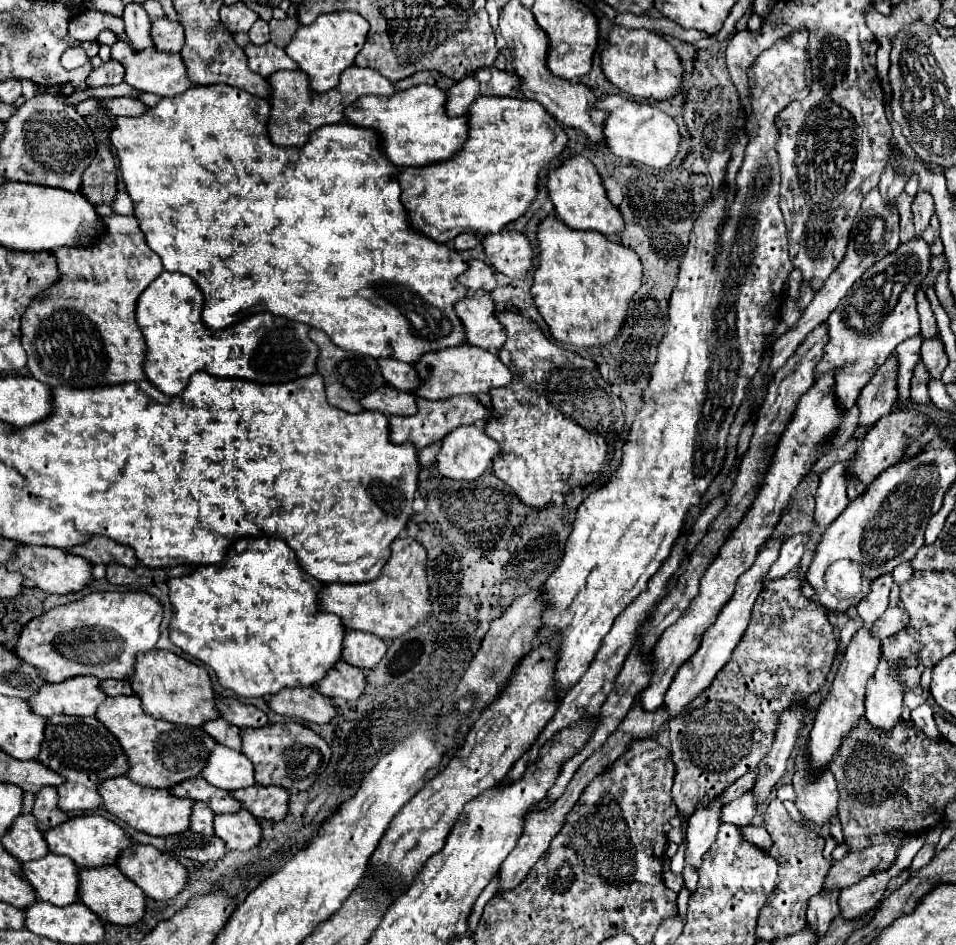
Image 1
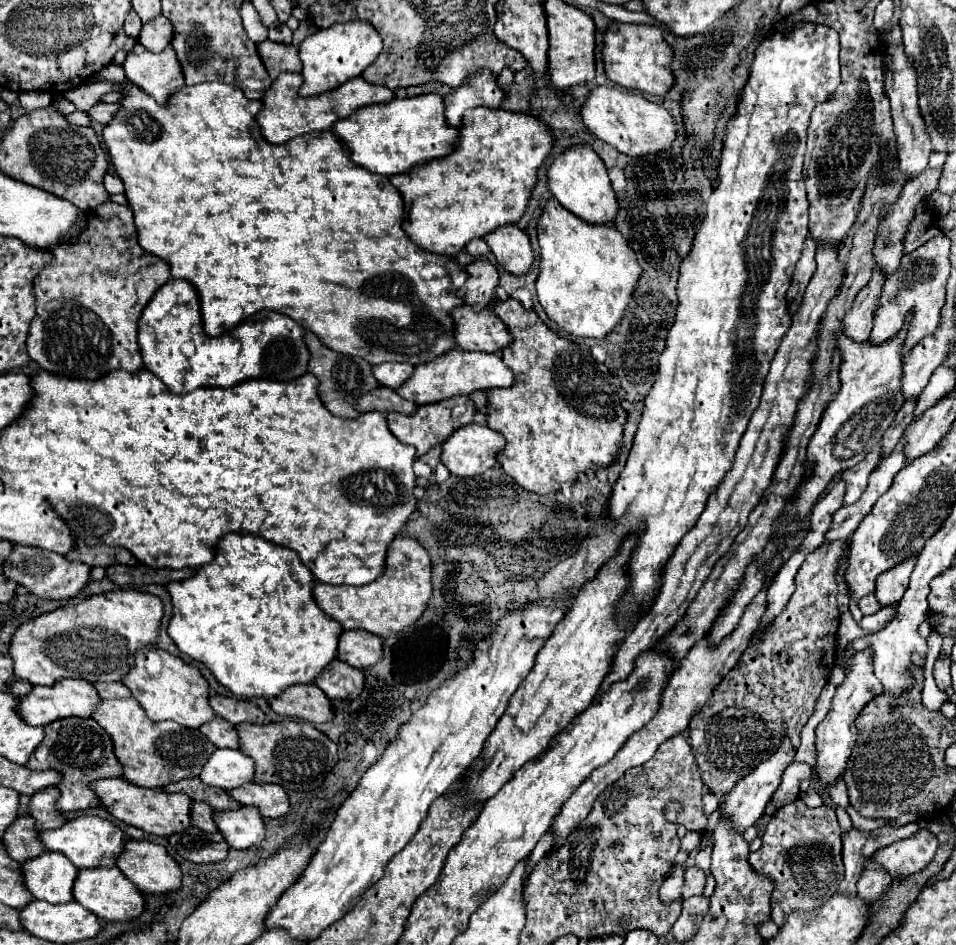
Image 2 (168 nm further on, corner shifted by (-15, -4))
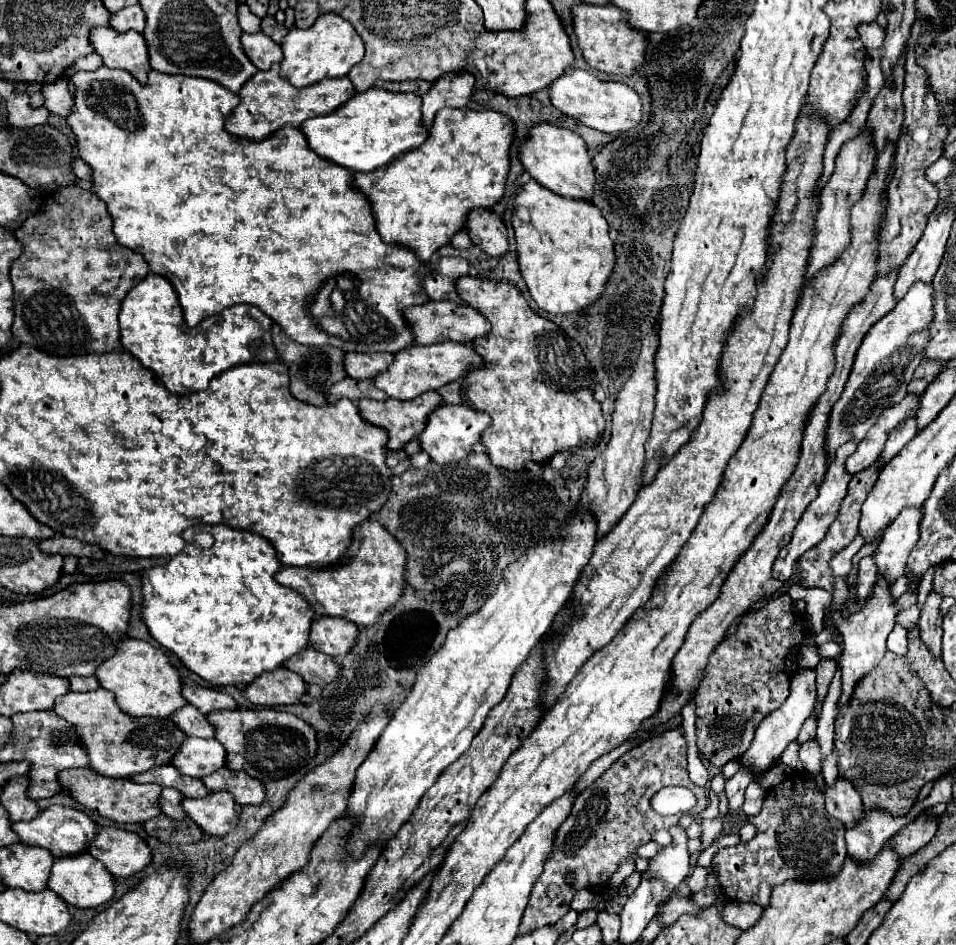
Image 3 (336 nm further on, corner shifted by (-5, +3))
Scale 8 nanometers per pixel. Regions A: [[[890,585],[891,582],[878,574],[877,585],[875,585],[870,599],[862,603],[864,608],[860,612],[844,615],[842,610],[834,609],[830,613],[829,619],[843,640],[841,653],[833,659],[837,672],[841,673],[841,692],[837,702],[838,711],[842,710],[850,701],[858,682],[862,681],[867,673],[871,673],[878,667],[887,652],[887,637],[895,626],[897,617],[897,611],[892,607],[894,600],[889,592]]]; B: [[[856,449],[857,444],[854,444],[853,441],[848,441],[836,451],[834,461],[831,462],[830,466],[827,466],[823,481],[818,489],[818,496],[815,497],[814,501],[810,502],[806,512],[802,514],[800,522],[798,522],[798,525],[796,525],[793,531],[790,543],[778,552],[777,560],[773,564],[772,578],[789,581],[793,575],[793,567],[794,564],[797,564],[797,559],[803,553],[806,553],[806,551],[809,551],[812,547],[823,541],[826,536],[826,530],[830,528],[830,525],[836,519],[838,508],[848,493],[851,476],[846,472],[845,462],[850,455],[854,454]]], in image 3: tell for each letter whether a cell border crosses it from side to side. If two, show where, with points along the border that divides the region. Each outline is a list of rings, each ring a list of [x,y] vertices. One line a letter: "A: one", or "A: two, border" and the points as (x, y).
A: one
B: one

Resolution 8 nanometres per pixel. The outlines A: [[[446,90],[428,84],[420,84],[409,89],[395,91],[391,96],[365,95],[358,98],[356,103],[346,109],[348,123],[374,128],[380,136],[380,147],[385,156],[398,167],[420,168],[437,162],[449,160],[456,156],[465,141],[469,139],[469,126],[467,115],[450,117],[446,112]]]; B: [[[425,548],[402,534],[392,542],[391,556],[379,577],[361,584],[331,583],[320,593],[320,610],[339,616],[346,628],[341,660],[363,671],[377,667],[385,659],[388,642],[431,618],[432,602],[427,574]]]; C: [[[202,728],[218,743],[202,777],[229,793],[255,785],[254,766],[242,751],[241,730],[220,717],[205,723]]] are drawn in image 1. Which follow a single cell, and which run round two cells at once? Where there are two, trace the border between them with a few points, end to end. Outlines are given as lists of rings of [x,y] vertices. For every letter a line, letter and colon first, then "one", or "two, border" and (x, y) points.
A: one
B: two, border (346, 631), (366, 631), (377, 635), (387, 642)
C: two, border (218, 744), (221, 743), (241, 751)

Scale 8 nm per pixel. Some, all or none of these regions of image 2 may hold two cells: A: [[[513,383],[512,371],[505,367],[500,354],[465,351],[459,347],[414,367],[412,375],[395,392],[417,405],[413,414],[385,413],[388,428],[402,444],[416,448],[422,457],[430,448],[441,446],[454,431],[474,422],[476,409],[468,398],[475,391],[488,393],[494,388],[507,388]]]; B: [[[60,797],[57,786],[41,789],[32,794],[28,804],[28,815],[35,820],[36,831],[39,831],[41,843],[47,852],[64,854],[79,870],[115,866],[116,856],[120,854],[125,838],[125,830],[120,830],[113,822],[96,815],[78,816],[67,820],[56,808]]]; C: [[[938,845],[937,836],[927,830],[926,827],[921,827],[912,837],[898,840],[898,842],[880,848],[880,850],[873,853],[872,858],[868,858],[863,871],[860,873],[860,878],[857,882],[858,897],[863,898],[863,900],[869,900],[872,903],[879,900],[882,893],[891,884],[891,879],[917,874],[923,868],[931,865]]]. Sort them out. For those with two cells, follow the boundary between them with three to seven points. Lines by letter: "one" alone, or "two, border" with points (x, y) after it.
A: two, border (467, 396), (465, 394), (451, 395), (439, 401), (417, 406)
B: two, border (66, 819), (58, 827), (44, 829), (39, 832)
C: two, border (871, 858), (882, 867), (891, 878)

